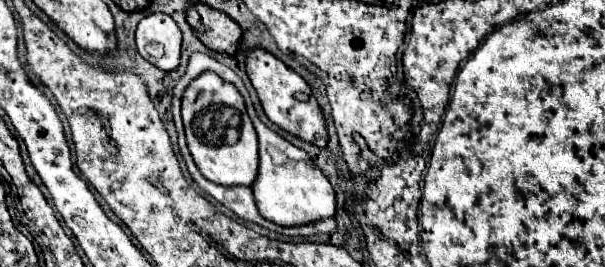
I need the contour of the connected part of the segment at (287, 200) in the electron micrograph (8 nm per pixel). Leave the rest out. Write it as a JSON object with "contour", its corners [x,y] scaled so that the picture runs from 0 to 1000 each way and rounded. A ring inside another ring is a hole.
{"contour":[[[413,382],[413,442],[420,457],[430,532],[426,667],[417,689],[417,719],[430,801],[440,824],[463,846],[496,846],[496,839],[516,839],[522,824],[552,816],[555,809],[552,704],[545,697],[532,637],[516,607],[516,592],[502,562],[489,554],[486,539],[450,494],[443,472],[436,472],[423,434],[417,382]]]}

